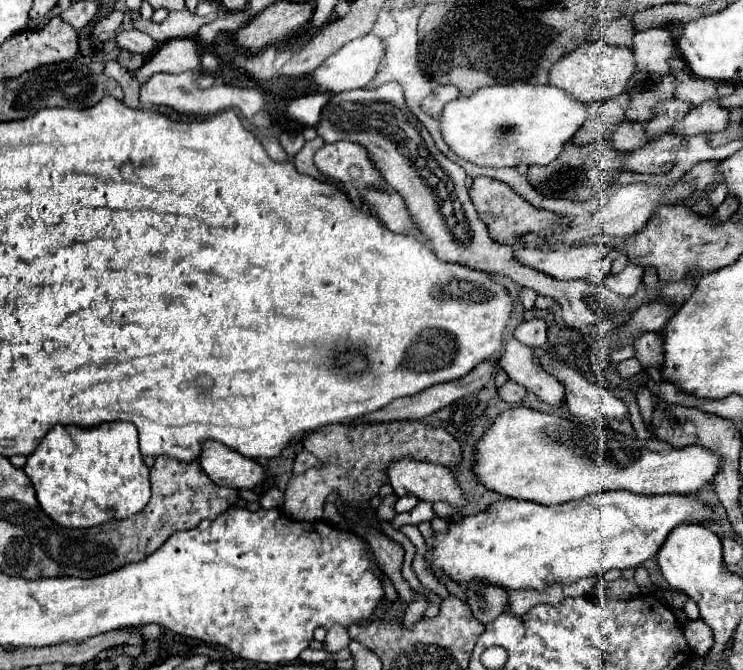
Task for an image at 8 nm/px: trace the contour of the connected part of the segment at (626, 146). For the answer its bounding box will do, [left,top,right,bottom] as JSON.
[610,121,648,153]

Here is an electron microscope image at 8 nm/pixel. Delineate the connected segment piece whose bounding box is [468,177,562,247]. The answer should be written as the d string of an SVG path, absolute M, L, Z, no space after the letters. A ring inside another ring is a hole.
M476 177L472 179L472 185L468 187L468 195L480 215L480 219L486 223L488 233L494 241L504 245L520 245L520 235L536 233L536 235L552 235L552 231L560 229L560 215L538 209L532 203L528 203L524 197L520 197L510 185L492 179L492 177Z

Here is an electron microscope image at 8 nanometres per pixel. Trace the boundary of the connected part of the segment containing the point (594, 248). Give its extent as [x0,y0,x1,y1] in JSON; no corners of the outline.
[516,245,612,279]

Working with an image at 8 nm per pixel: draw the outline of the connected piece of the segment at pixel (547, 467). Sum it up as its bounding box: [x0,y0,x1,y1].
[472,405,720,505]

